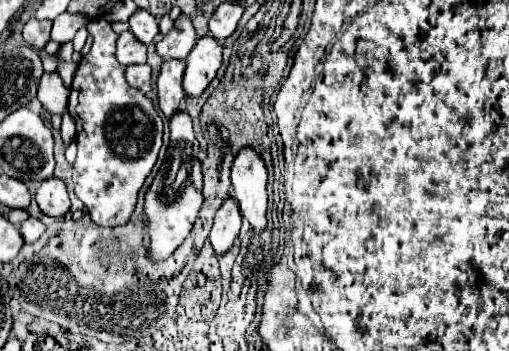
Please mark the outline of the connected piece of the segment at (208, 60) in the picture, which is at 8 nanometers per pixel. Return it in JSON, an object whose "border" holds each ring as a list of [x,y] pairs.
{"border":[[[203,37],[187,57],[183,89],[187,95],[201,95],[221,67],[221,45],[213,37]]]}

